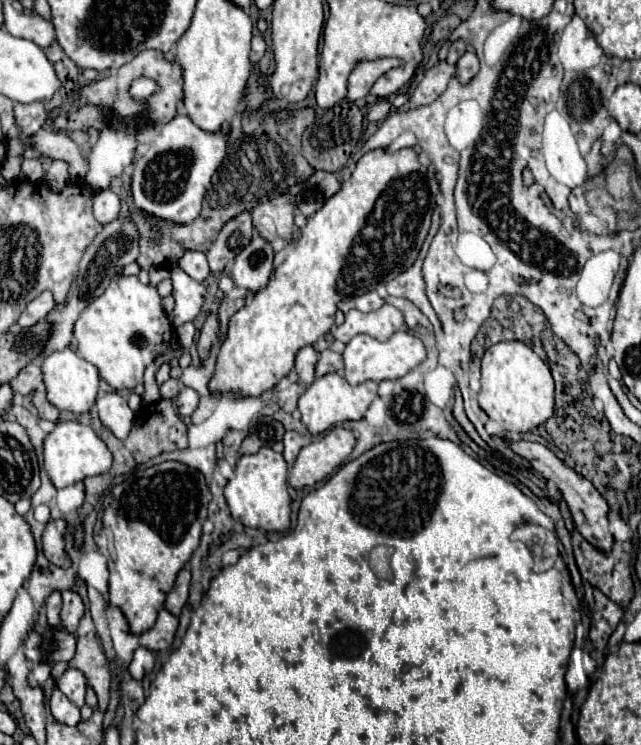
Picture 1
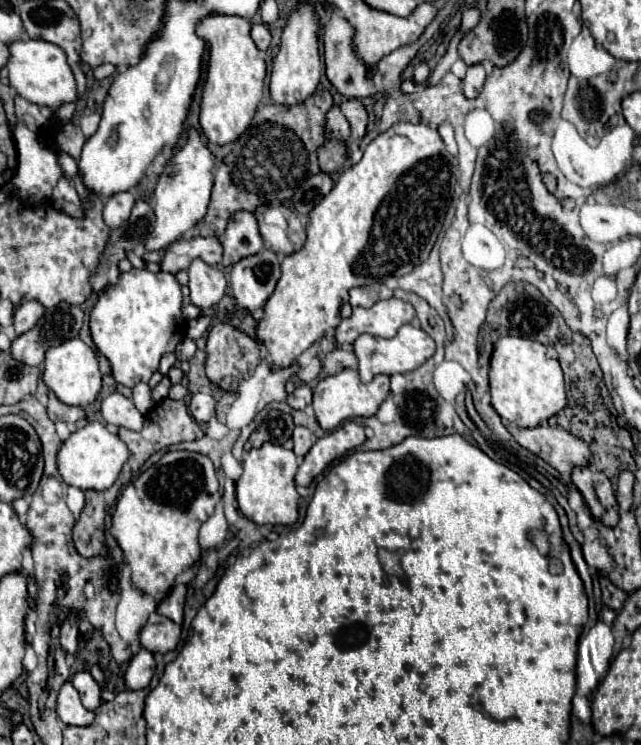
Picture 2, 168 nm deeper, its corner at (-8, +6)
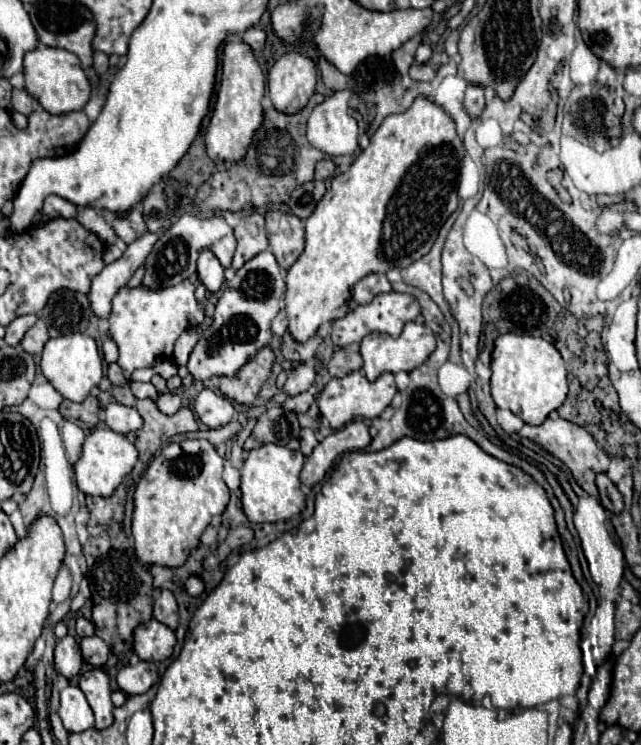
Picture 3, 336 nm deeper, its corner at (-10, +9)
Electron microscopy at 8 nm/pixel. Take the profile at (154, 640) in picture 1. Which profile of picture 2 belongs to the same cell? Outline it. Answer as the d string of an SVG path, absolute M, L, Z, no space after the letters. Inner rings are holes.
M153 612L145 624L145 630L141 632L141 644L151 650L153 654L165 654L169 650L175 650L179 644L181 626L173 620Z

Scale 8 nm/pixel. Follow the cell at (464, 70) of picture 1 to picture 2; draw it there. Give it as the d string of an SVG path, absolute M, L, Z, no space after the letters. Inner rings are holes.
M473 64L469 66L467 70L467 76L463 78L463 94L467 98L475 98L481 88L483 88L483 82L485 82L485 66L483 64Z

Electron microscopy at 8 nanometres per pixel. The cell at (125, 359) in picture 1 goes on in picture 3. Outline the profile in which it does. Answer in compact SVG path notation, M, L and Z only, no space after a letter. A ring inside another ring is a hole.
M185 279L175 287L163 291L147 291L147 287L129 289L123 287L113 299L113 311L109 317L109 331L119 347L119 365L127 379L141 367L153 367L161 359L171 359L177 337L189 329L199 327L205 319L205 305L195 297L195 285Z

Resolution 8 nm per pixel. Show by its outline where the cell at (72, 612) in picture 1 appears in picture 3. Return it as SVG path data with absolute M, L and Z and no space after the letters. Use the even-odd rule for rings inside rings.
M71 635L63 637L55 647L55 671L57 671L57 675L67 677L69 681L77 679L81 665L83 665L83 657L81 657L77 639Z

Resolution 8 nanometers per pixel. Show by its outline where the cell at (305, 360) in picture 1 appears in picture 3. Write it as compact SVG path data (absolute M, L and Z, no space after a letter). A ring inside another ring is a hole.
M297 365L293 369L293 373L289 375L287 383L283 385L283 393L287 393L289 397L295 397L295 395L307 391L313 385L315 375L317 373L315 373L315 367L313 365Z

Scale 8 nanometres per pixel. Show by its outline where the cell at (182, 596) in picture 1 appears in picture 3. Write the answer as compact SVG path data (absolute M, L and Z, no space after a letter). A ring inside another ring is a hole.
M163 589L163 591L157 595L157 599L155 599L155 603L153 603L153 617L155 617L159 623L163 623L163 625L167 625L169 629L173 629L173 631L177 629L177 625L179 625L177 601L175 601L175 597L173 597L171 591Z

